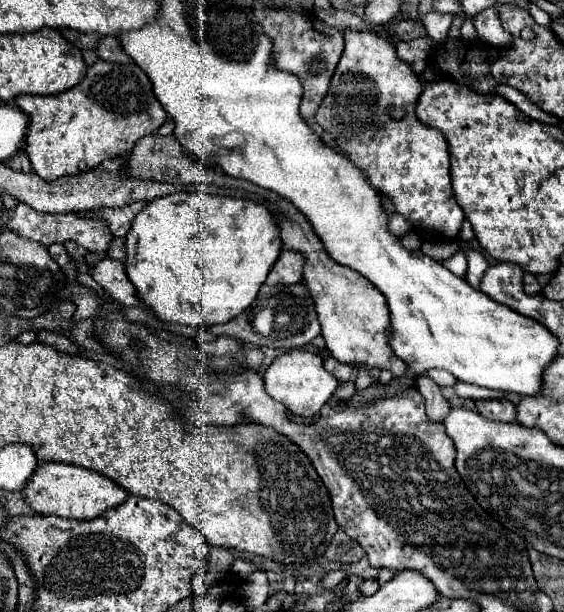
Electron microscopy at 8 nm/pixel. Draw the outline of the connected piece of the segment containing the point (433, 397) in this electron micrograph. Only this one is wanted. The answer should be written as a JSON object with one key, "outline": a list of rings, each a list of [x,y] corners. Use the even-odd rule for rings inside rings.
{"outline":[[[421,375],[421,379],[417,379],[417,387],[419,387],[421,395],[425,397],[427,415],[429,415],[433,421],[443,421],[445,415],[451,411],[451,405],[449,405],[449,401],[441,395],[439,385],[437,385],[431,377]]]}

